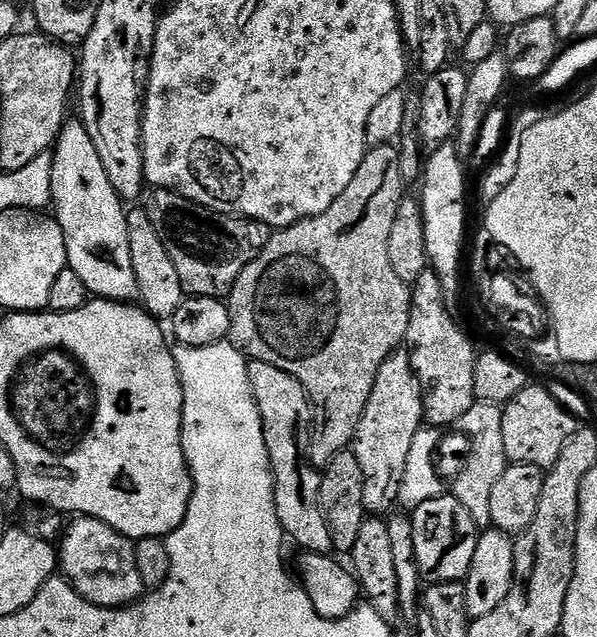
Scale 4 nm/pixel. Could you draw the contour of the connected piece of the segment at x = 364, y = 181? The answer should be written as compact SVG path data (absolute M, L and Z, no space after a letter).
M384 144L378 148L366 151L359 170L355 170L355 178L351 178L347 190L323 210L323 214L309 216L305 220L295 222L291 226L274 231L269 237L267 246L251 263L239 274L234 282L233 289L229 292L227 303L231 314L231 330L228 343L239 349L249 360L267 362L271 366L279 366L291 378L295 378L303 386L303 390L309 396L309 407L313 410L313 423L311 425L311 439L309 442L309 460L313 467L324 470L335 458L335 454L346 451L352 445L355 434L359 430L359 422L363 418L363 410L367 410L367 398L371 398L371 390L375 386L375 378L379 374L379 366L387 362L391 353L398 351L405 343L407 334L407 322L411 318L411 288L395 274L391 266L391 258L387 255L387 242L391 238L391 225L399 214L401 201L406 199L407 181L403 174L399 174L399 151L393 144Z

